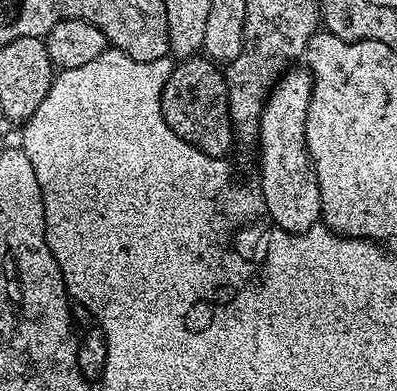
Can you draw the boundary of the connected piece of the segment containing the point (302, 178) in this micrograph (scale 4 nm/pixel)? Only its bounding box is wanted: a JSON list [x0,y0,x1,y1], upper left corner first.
[258,68,322,233]

